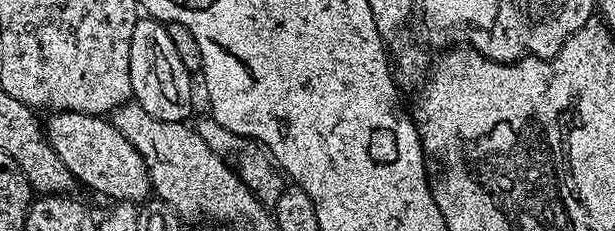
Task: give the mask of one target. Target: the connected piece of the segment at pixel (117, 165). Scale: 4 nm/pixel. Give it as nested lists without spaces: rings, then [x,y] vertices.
[[[56,111],[48,119],[51,120],[46,120],[45,123],[47,140],[53,145],[57,157],[65,161],[65,169],[69,169],[71,176],[82,186],[84,183],[89,190],[96,191],[99,195],[108,195],[111,201],[143,201],[152,194],[151,178],[141,153],[137,153],[137,149],[133,149],[133,145],[125,141],[125,137],[121,137],[110,118],[76,111]]]

